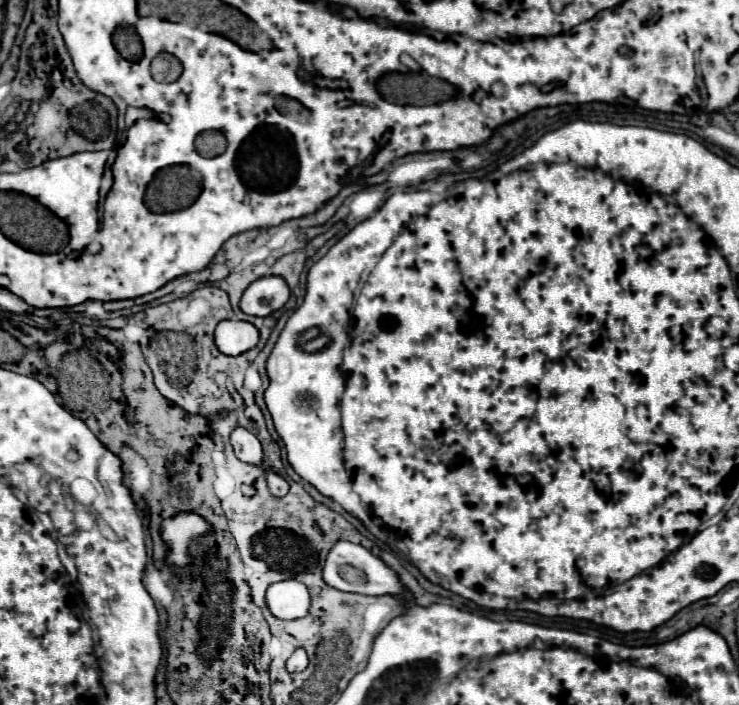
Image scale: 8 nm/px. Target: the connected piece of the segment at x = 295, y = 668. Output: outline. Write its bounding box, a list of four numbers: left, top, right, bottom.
[287,649,309,673]

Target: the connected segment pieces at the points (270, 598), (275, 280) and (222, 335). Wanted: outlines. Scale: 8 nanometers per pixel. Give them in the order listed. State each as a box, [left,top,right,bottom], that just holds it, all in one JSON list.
[[267,579,311,621],[241,277,291,317],[215,321,259,355]]

